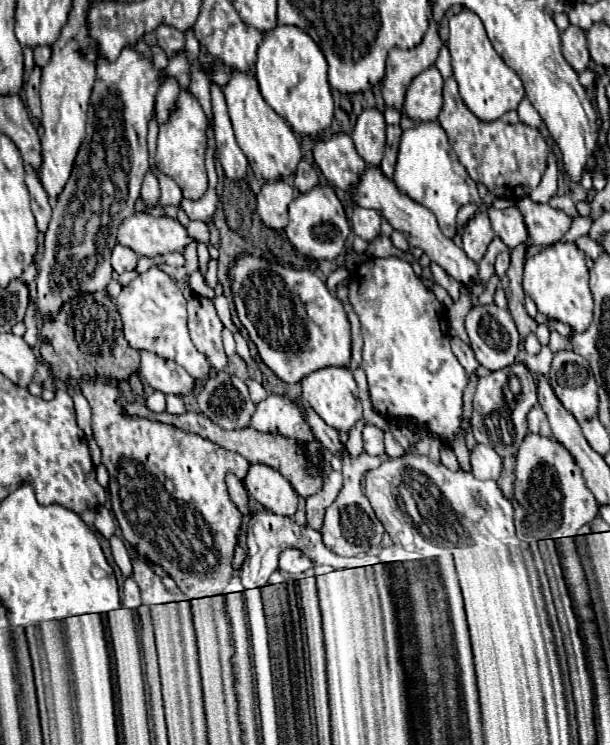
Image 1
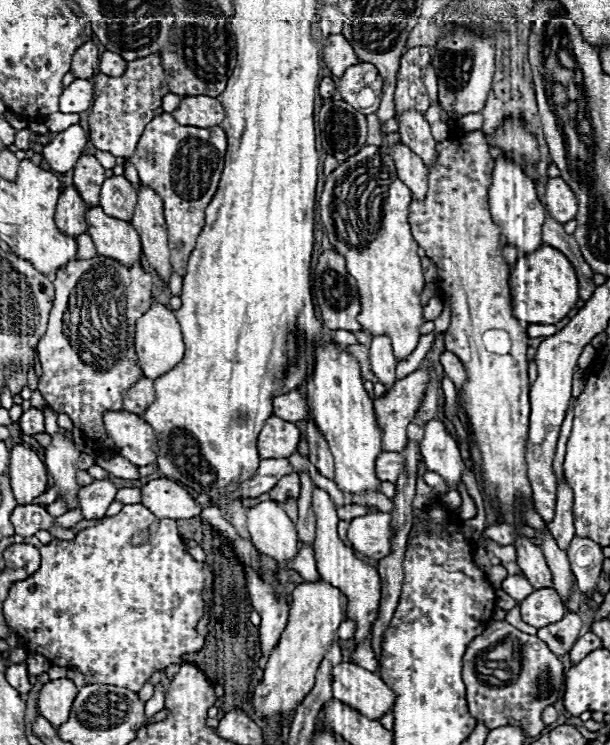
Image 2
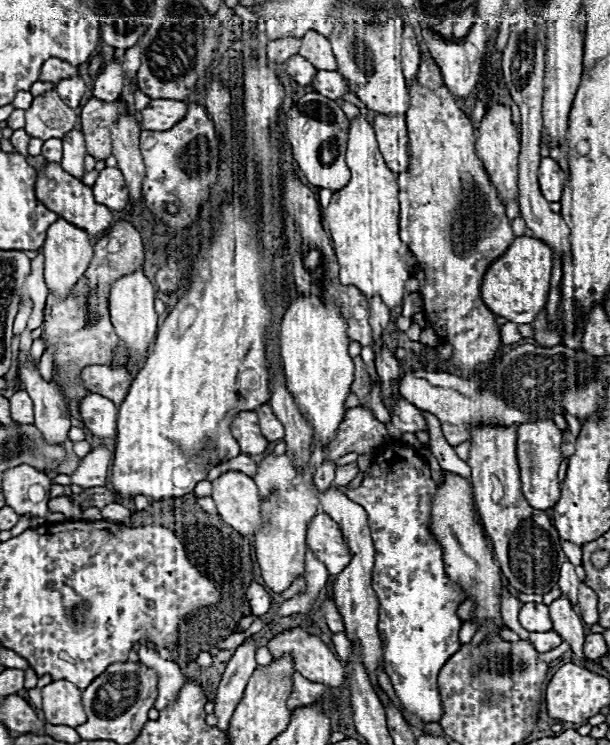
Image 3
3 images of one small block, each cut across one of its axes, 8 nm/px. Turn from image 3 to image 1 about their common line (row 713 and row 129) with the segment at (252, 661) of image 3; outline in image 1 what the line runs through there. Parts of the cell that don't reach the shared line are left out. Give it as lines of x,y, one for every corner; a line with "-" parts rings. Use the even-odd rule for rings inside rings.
212,84
212,110
214,110
214,134
218,144
218,160
222,162
222,168
228,178
242,180
246,176
248,160
236,142
224,94
214,84

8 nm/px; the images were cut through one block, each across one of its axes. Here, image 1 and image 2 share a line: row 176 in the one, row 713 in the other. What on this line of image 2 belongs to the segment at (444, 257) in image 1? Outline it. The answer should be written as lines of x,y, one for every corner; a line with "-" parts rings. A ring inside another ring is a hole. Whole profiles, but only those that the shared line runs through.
342,662
332,670
334,698
368,718
382,718
394,706
396,692
376,674
356,664

